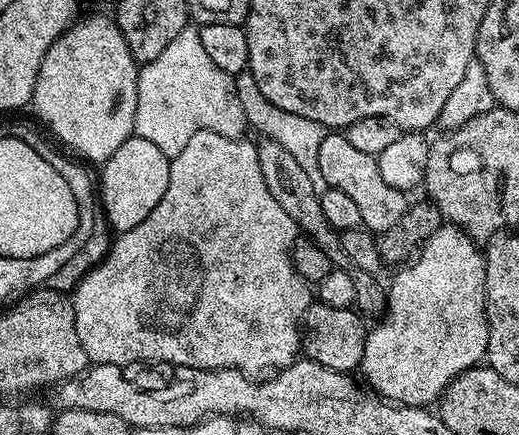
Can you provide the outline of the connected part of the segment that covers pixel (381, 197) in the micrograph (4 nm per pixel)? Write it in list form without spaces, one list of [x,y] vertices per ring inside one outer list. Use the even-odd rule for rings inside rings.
[[[326,133],[325,139],[319,144],[319,152],[316,156],[320,181],[322,183],[325,181],[324,185],[328,189],[342,190],[347,192],[347,196],[351,196],[351,201],[359,208],[361,226],[364,229],[380,236],[387,232],[387,228],[392,228],[399,221],[399,216],[403,216],[407,205],[406,191],[391,188],[391,184],[387,184],[387,180],[383,180],[383,175],[379,172],[376,157],[351,148],[344,133]]]

